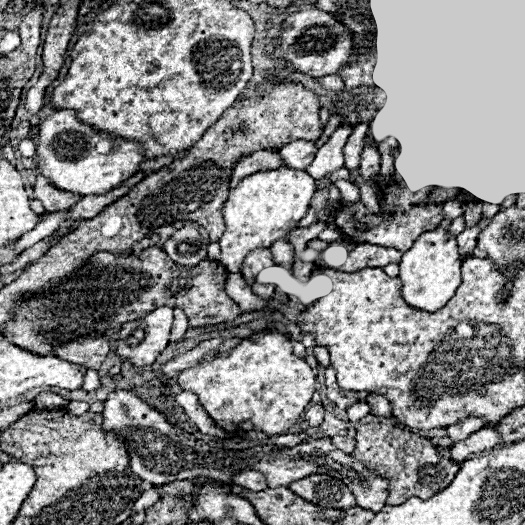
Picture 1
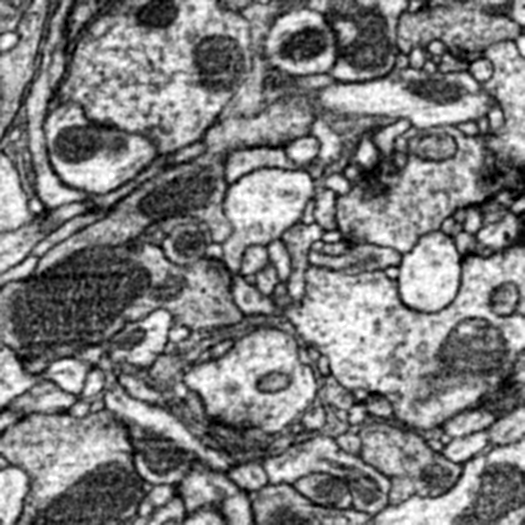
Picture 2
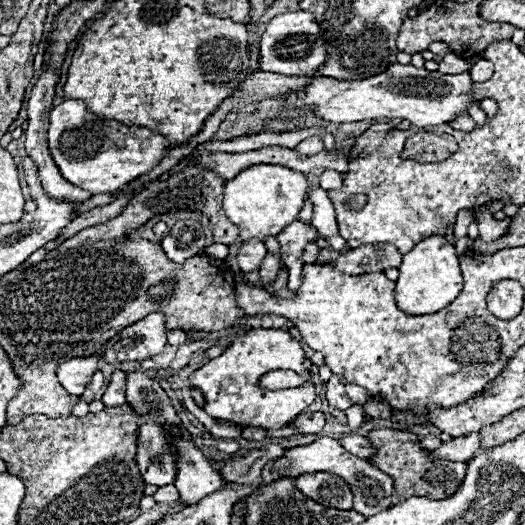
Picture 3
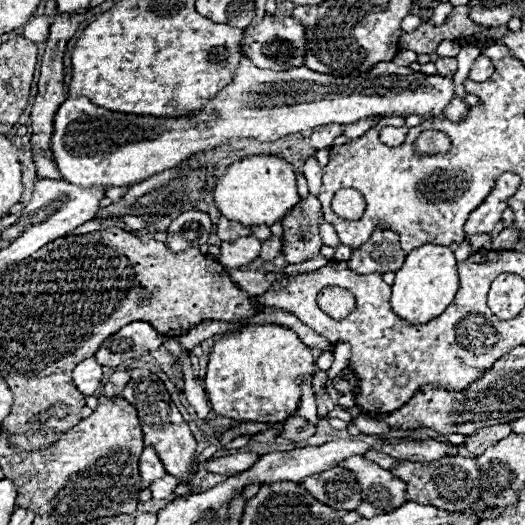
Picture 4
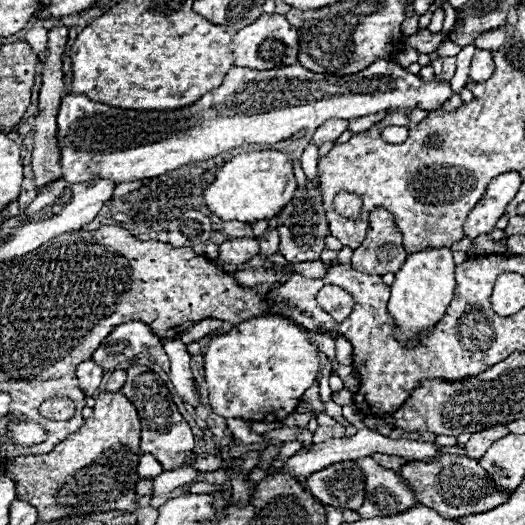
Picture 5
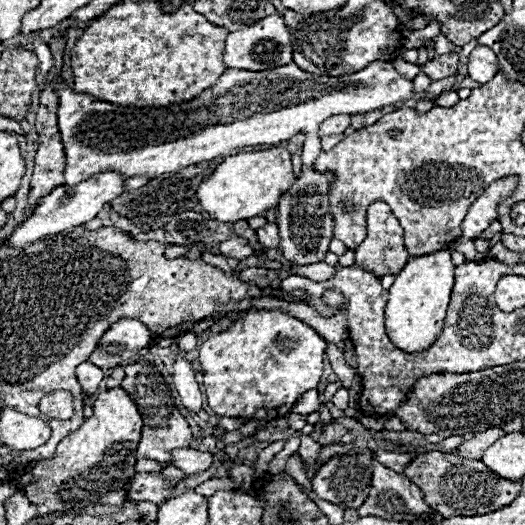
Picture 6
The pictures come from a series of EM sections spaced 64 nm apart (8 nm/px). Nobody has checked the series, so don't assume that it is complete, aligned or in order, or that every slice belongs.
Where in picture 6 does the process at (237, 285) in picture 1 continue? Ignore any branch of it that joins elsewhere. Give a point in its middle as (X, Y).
(476, 336)

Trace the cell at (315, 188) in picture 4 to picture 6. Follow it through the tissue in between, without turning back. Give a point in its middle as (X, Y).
(248, 108)

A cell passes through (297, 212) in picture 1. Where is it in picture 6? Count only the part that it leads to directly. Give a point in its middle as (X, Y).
(247, 186)

